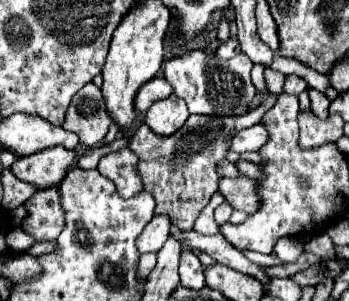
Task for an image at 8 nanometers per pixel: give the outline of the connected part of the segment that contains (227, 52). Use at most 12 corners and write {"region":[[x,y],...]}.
{"region":[[233,39],[217,49],[217,57],[231,59],[239,53],[239,43]]}

